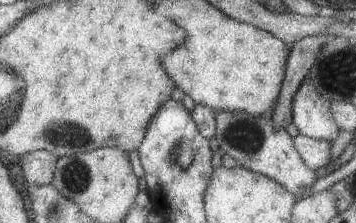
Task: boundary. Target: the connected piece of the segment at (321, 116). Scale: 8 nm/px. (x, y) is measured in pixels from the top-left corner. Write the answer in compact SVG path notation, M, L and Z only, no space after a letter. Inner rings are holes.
M305 76L293 93L291 103L291 118L298 134L331 142L339 129L331 116L329 105L323 90Z

